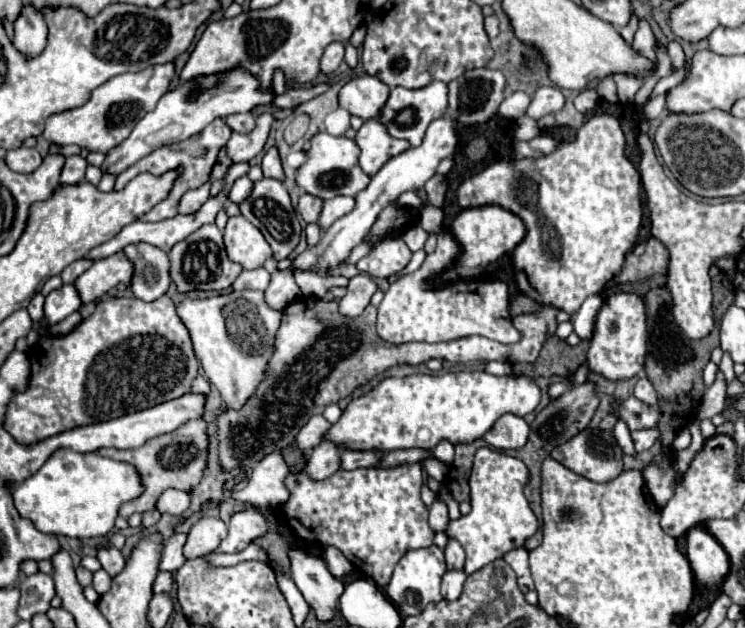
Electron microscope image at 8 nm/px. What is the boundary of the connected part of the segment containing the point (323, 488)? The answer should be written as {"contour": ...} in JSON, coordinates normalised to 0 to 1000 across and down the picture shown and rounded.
{"contour":[[[537,740],[529,747],[475,747],[475,750],[451,750],[435,766],[419,766],[408,753],[389,753],[384,760],[384,775],[389,779],[389,795],[379,807],[384,817],[387,836],[395,849],[413,861],[430,868],[451,868],[470,896],[475,896],[493,919],[499,919],[507,935],[518,935],[526,919],[532,896],[550,874],[577,871],[583,846],[574,839],[574,807],[564,795],[566,775],[566,740]]]}

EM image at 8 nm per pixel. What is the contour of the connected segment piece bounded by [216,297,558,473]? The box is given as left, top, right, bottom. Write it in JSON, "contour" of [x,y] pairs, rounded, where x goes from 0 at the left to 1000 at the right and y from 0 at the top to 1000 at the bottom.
{"contour":[[[424,473],[395,479],[379,498],[373,533],[368,537],[368,562],[344,626],[328,642],[325,651],[301,648],[290,664],[293,737],[301,753],[319,744],[341,744],[354,731],[354,725],[387,712],[419,661],[432,658],[440,645],[454,642],[481,613],[489,613],[502,597],[515,594],[529,581],[561,581],[580,568],[601,572],[607,578],[719,575],[730,540],[746,527],[746,498],[749,492],[744,489],[725,489],[722,505],[690,505],[689,516],[699,529],[701,540],[687,549],[677,549],[642,533],[601,546],[523,549],[505,533],[505,492],[499,486],[494,486],[486,502],[470,508],[454,498],[451,479],[438,482]]]}

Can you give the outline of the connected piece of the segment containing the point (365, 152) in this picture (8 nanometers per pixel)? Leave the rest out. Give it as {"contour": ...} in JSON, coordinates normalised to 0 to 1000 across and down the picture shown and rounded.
{"contour":[[[502,189],[489,193],[478,212],[478,231],[483,234],[483,266],[491,279],[505,279],[505,272],[529,247],[537,247],[550,231],[542,221],[529,221],[521,215],[518,202]]]}

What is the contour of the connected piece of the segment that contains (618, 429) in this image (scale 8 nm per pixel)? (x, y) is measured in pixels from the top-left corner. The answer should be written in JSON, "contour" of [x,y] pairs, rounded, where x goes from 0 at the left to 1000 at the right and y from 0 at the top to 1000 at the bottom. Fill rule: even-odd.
{"contour":[[[835,670],[827,674],[827,680],[824,680],[824,696],[827,696],[827,702],[830,702],[830,709],[832,709],[832,715],[835,715],[838,725],[854,728],[854,718],[846,712],[846,686],[843,686],[843,680],[840,680]]]}

